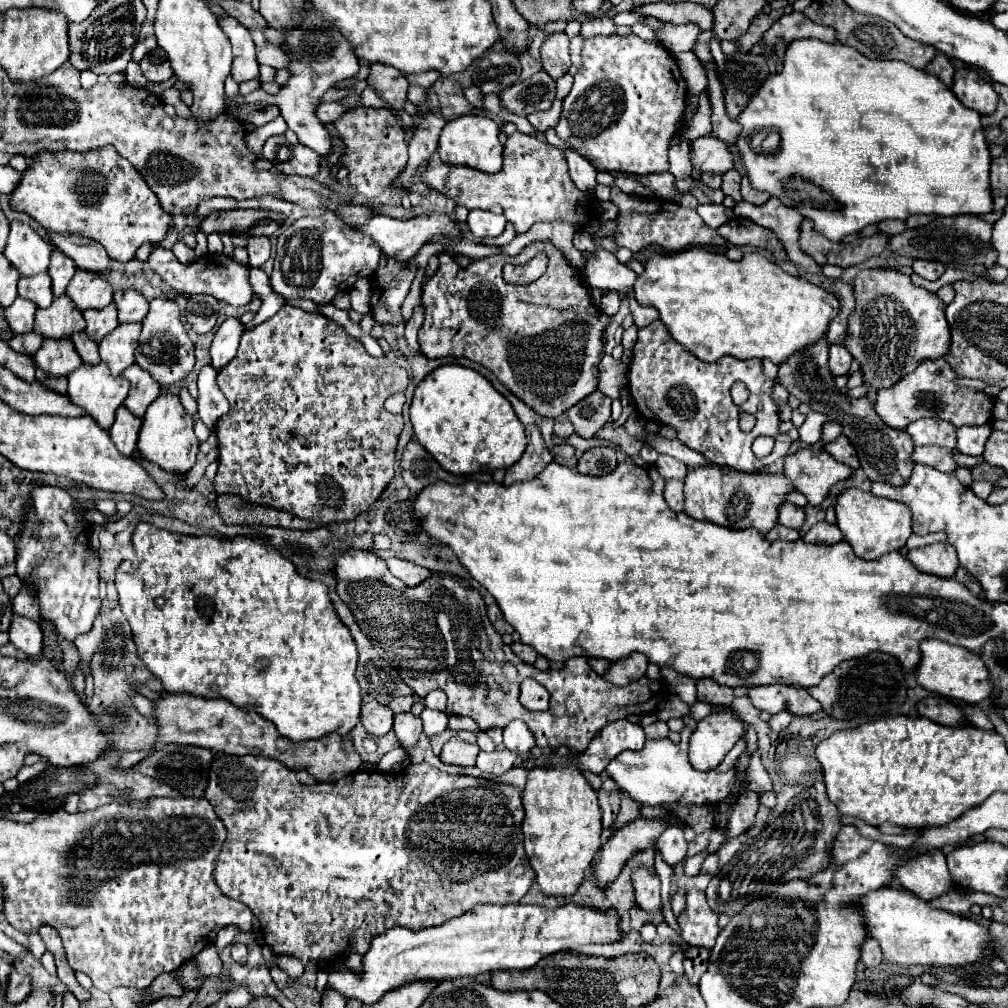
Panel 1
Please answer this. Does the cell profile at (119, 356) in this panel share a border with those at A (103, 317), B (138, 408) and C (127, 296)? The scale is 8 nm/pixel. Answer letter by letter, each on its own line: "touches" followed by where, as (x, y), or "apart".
A: touches (108, 333)
B: touches (127, 367)
C: touches (130, 323)

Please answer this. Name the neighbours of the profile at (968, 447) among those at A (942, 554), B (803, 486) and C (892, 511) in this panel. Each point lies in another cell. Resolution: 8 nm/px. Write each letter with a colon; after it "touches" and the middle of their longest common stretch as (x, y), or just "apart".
A: apart
B: apart
C: apart

